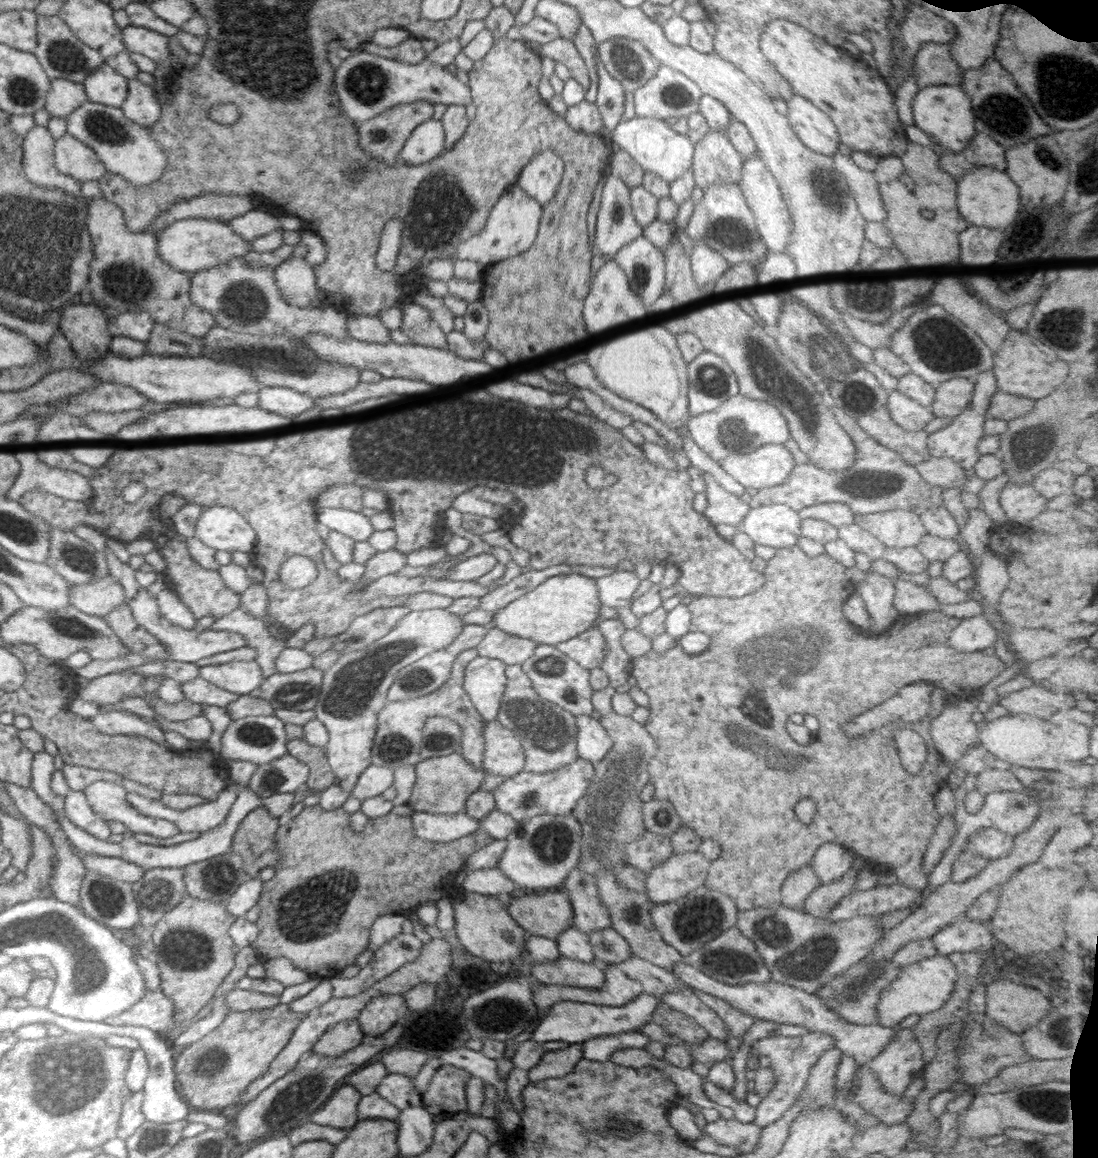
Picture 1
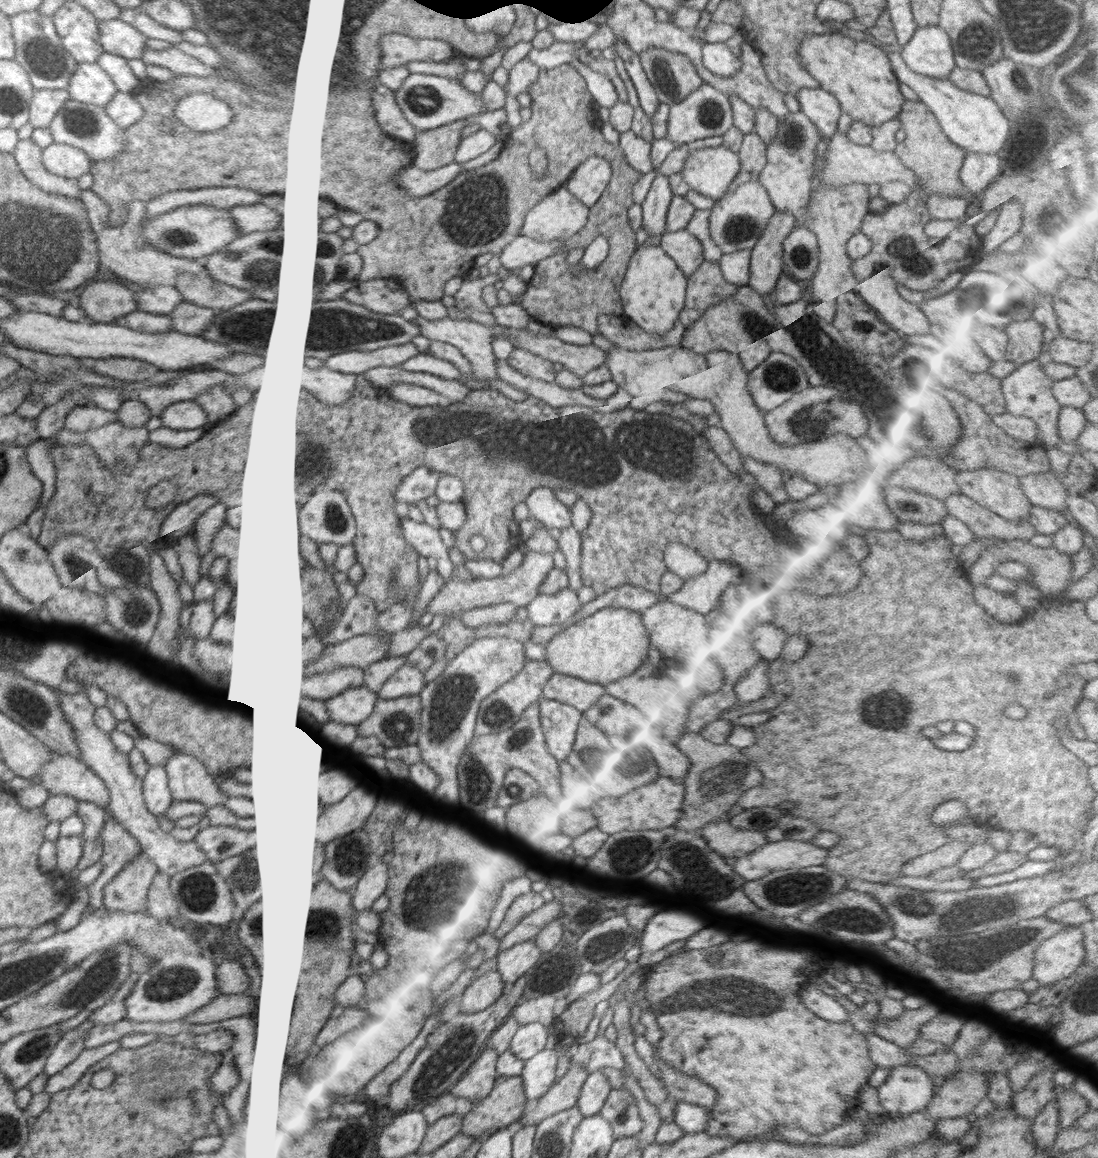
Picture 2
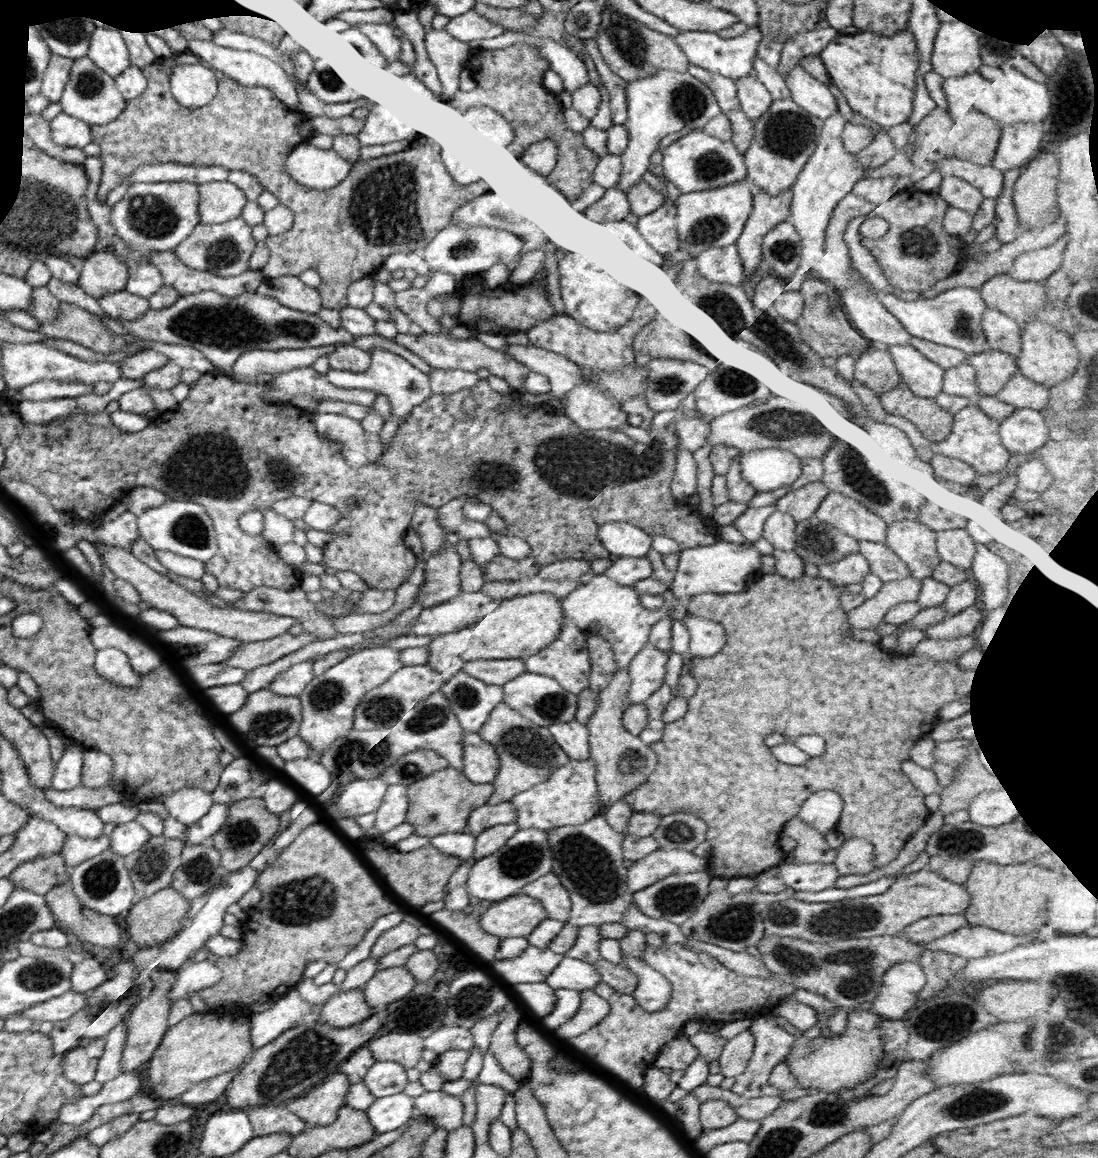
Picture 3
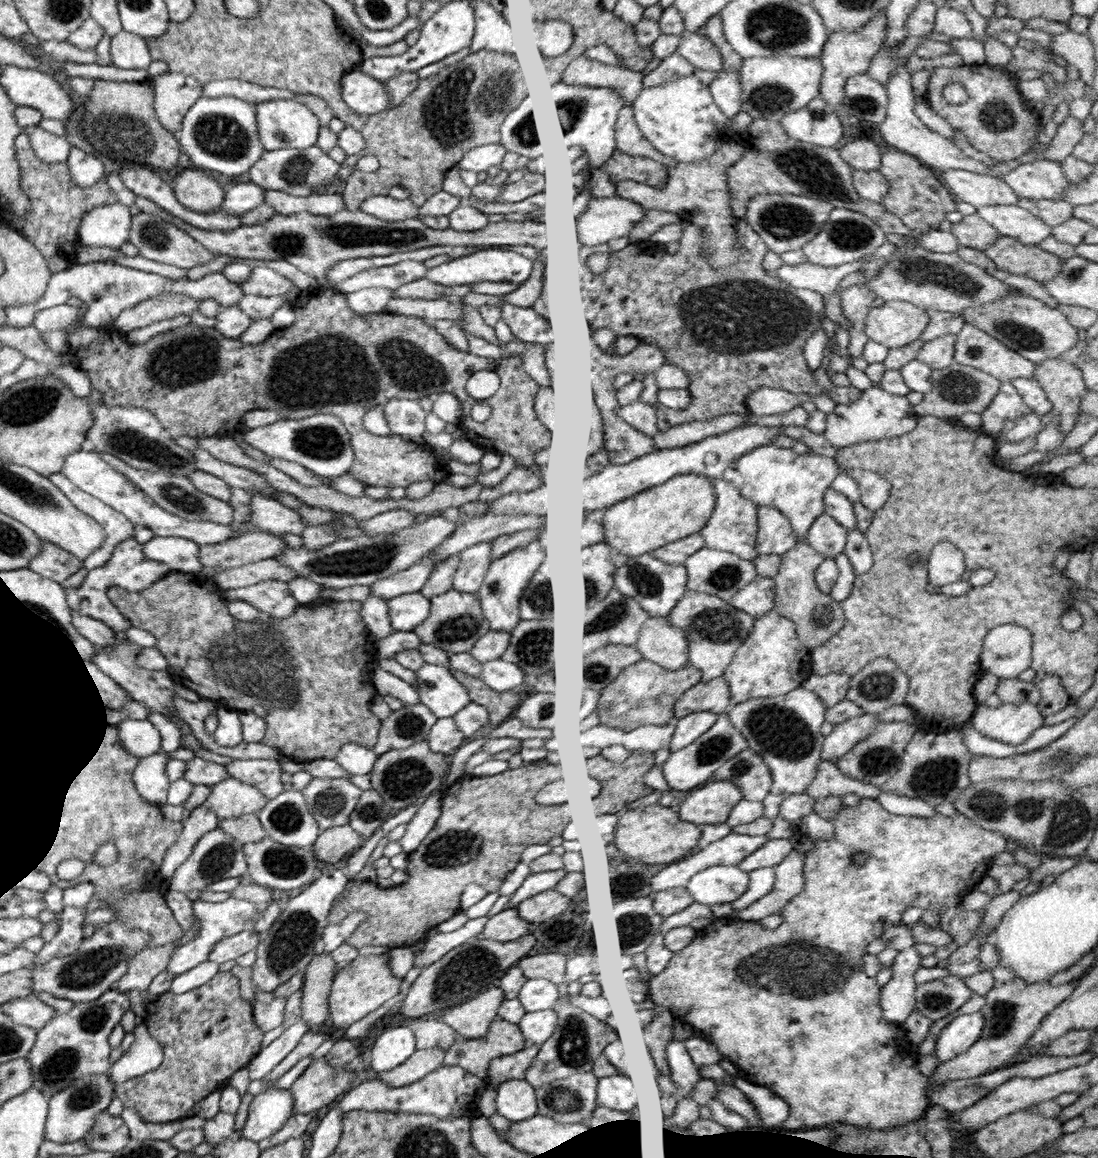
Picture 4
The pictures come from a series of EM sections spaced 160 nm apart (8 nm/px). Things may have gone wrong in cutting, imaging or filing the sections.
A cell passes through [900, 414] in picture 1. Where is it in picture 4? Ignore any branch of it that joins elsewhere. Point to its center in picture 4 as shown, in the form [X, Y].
[1012, 221]

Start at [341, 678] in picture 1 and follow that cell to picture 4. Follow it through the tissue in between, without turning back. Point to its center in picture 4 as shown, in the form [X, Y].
[505, 580]

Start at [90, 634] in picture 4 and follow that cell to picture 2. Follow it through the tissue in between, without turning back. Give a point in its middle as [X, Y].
[126, 803]

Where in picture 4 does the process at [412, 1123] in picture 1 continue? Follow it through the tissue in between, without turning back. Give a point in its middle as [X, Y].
[538, 1026]

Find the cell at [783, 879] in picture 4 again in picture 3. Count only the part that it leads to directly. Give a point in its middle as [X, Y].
[592, 1009]

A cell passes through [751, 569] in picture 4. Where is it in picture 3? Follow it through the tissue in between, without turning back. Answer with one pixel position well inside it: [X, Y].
[539, 698]

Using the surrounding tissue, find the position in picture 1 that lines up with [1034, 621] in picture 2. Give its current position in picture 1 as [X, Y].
[895, 638]

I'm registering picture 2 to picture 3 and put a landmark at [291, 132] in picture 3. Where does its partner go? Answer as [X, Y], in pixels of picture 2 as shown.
[377, 155]

